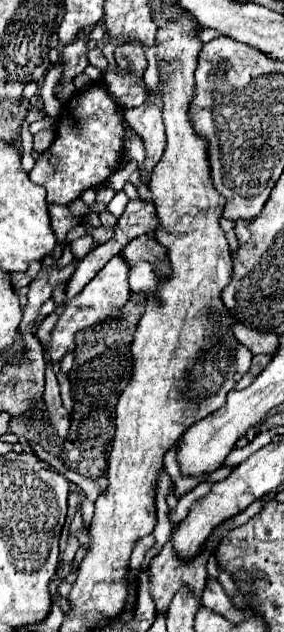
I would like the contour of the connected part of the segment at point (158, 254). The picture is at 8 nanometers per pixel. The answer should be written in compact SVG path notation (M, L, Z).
M144 235L144 237L136 237L136 241L130 241L122 253L120 253L130 265L136 263L136 261L148 261L152 265L156 265L160 269L160 273L168 275L170 271L170 265L166 263L166 251L162 245L158 245L156 239Z

